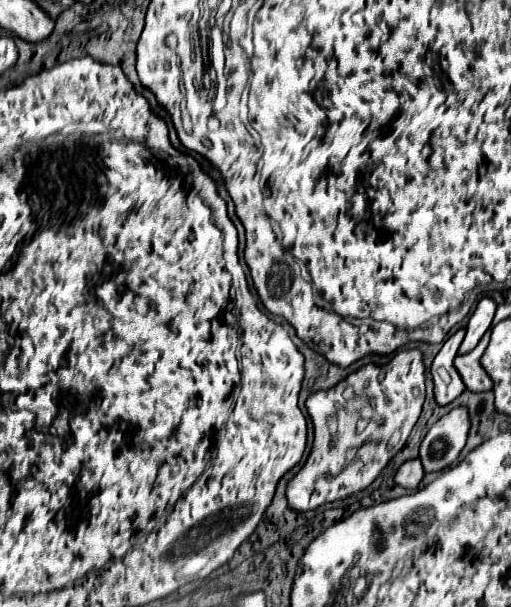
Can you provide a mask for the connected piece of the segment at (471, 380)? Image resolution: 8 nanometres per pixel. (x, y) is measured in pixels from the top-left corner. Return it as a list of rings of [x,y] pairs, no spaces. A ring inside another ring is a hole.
[[[487,331],[483,335],[483,339],[479,341],[479,345],[465,353],[465,355],[457,355],[455,359],[455,369],[459,371],[459,375],[463,377],[463,383],[469,391],[475,391],[475,393],[481,393],[481,391],[489,391],[493,389],[493,381],[491,377],[485,373],[485,369],[481,367],[479,359],[481,355],[485,353],[487,345],[489,345],[489,339],[491,339],[491,331]]]

